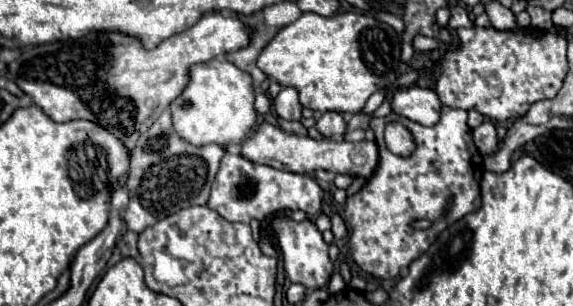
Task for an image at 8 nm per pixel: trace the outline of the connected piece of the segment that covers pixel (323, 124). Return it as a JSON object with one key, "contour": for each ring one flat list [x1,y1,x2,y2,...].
{"contour":[[335,111,323,113,323,115,317,119,317,125,315,125,315,127,319,129,319,133,321,133,323,137,343,135,343,133,345,133,345,121,343,121,343,117,341,117,339,113,335,113]]}

